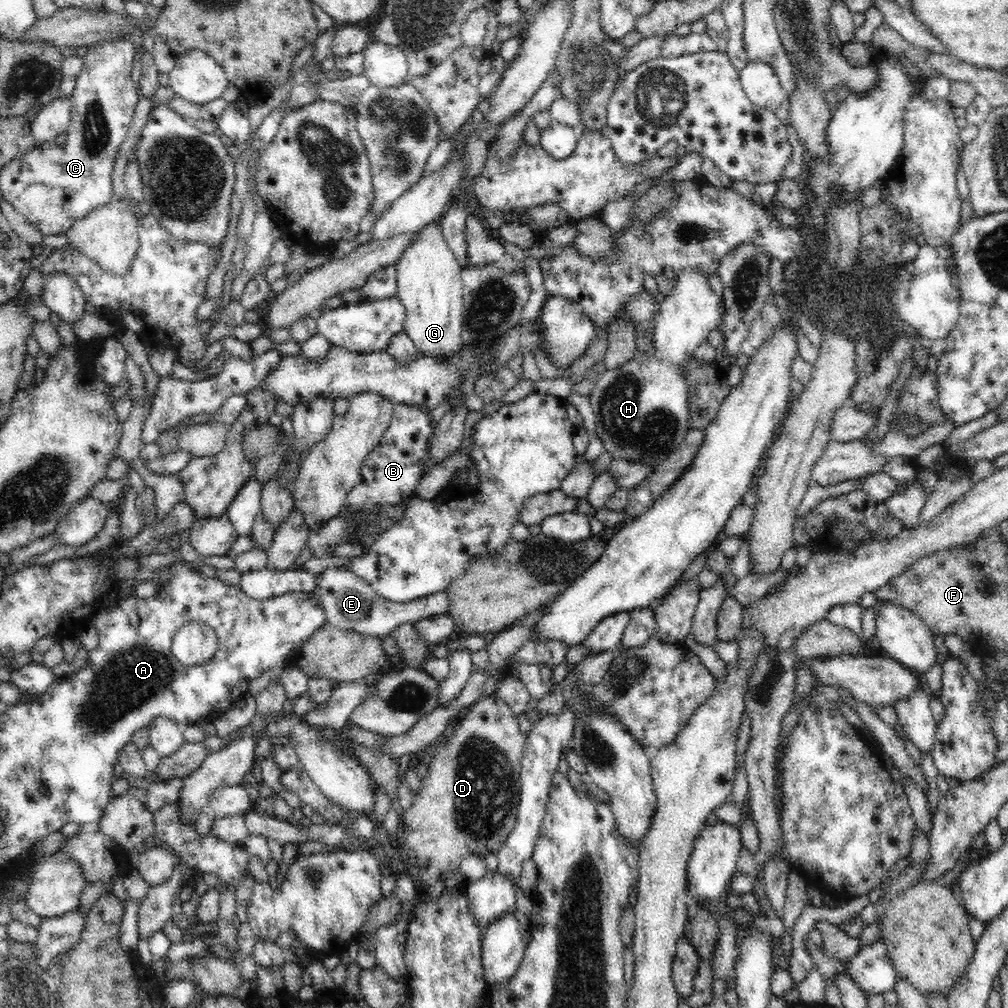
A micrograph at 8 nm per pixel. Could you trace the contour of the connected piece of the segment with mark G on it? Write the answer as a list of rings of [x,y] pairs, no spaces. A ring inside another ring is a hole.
[[[439,221],[432,222],[418,231],[418,236],[404,250],[396,267],[396,298],[404,305],[404,330],[414,341],[417,352],[435,358],[448,358],[462,350],[463,332],[463,284],[461,281],[461,266],[455,254],[449,249],[444,238]]]

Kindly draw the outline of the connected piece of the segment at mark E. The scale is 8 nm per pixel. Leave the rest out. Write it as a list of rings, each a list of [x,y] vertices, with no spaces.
[[[324,570],[322,574],[314,575],[318,581],[318,596],[325,610],[326,622],[340,630],[351,630],[368,637],[388,637],[390,632],[408,622],[417,623],[423,618],[447,614],[450,604],[450,597],[445,590],[412,602],[390,602],[382,598],[368,581],[350,570]]]

